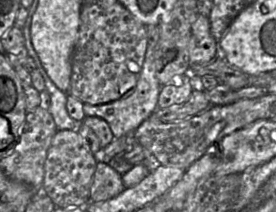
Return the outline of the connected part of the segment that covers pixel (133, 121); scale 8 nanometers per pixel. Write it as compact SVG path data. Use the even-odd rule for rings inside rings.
M148 45L143 68L135 88L123 97L107 104L84 103L85 115L100 117L107 121L115 138L131 138L141 123L157 111L161 87L155 71L154 46Z

